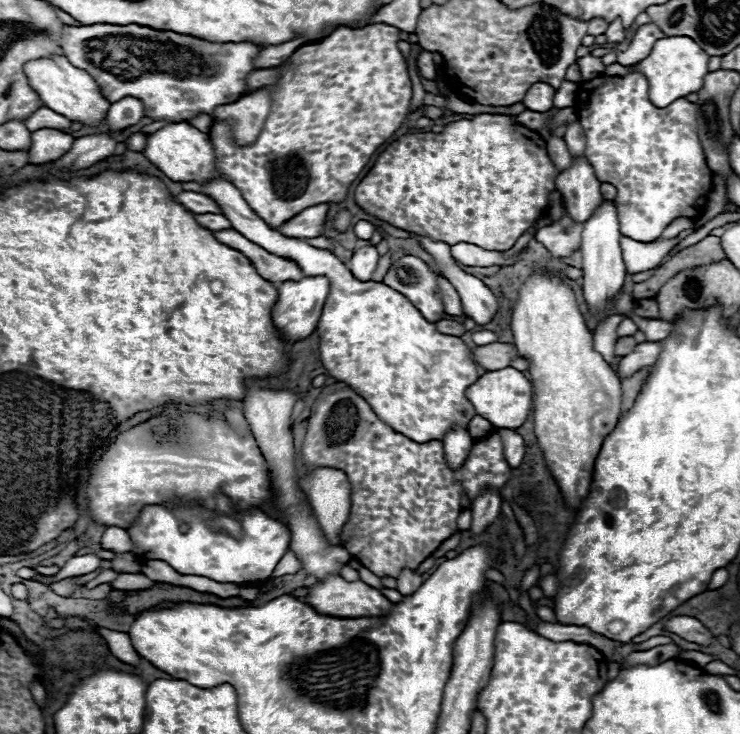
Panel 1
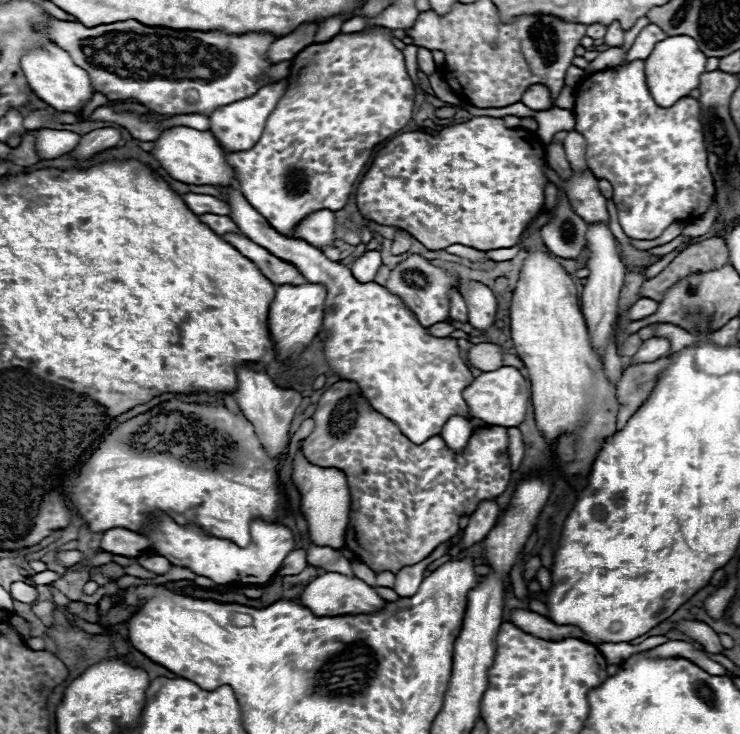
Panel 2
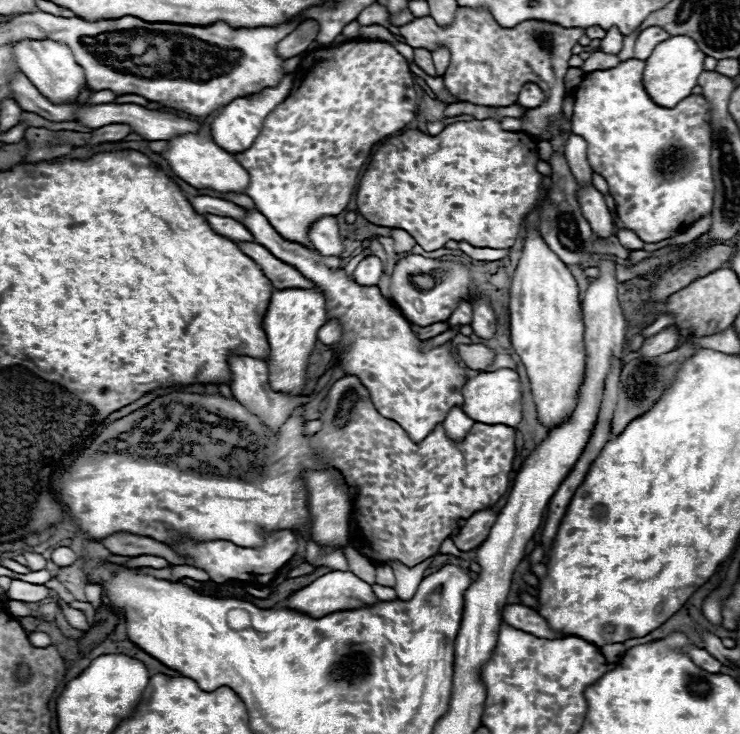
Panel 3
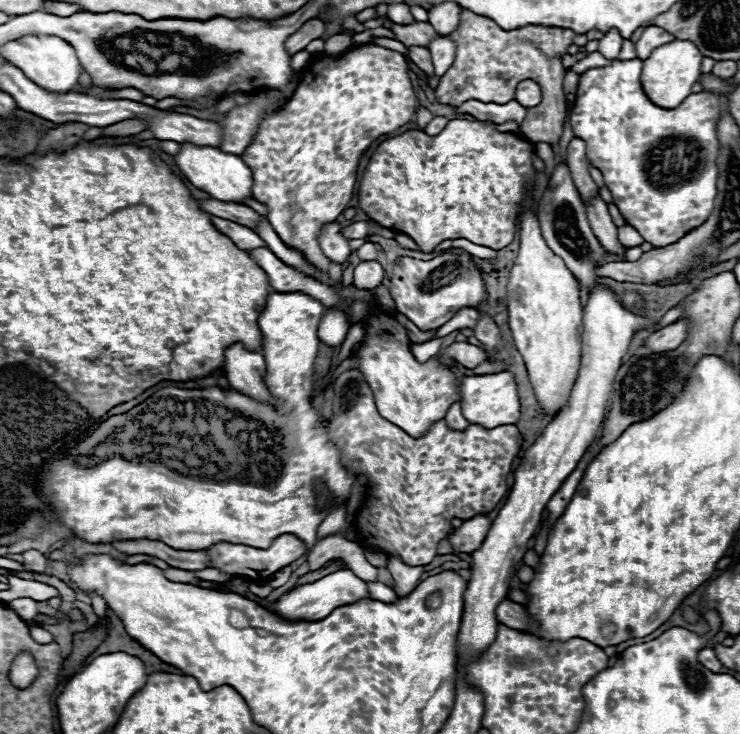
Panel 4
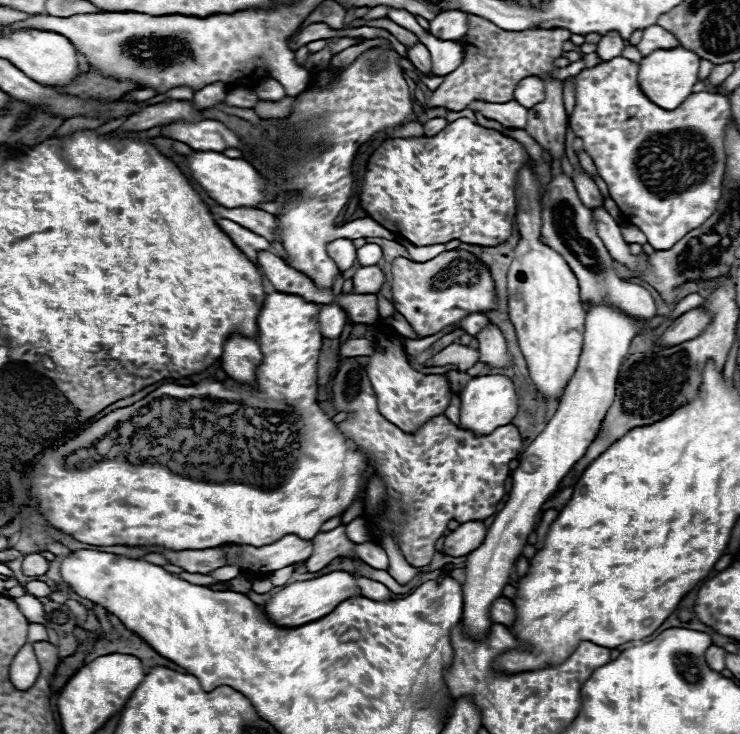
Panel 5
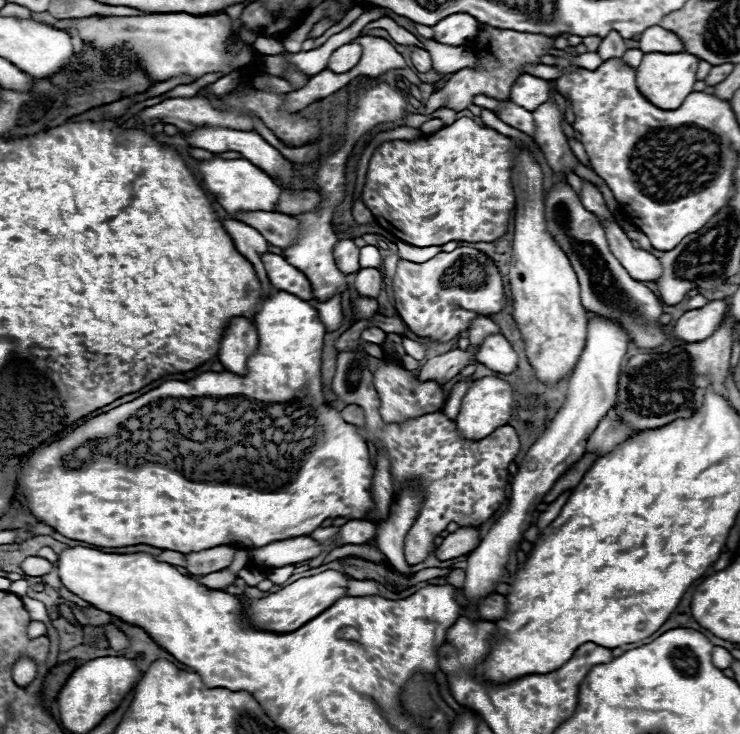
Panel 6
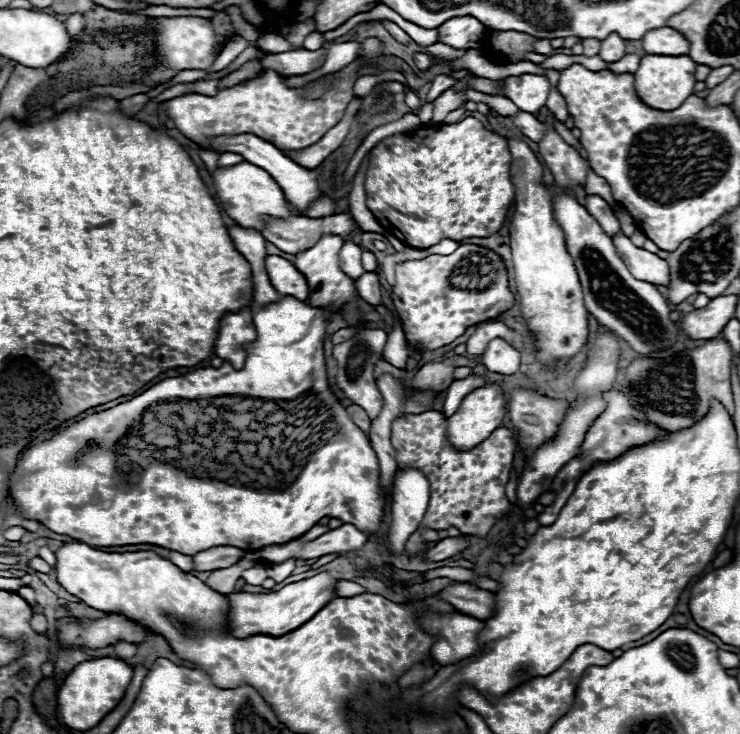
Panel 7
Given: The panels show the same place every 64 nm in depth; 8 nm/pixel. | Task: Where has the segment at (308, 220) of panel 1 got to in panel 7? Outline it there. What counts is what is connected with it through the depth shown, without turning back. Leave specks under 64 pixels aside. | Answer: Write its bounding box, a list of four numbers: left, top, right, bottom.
[340,240,364,280]

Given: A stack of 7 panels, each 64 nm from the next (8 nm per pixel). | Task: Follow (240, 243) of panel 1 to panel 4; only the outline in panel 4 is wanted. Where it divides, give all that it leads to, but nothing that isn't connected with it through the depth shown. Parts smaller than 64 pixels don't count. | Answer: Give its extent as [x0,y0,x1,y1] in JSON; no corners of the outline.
[248,248,340,306]

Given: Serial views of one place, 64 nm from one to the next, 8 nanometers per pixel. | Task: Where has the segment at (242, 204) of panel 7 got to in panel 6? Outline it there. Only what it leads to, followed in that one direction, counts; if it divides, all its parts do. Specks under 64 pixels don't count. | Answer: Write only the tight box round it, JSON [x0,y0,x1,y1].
[198,156,282,214]

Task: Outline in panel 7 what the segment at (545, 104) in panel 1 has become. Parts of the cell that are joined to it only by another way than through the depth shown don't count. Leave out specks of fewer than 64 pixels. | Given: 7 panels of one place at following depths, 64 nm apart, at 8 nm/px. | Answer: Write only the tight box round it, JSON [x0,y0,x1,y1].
[496,74,550,114]

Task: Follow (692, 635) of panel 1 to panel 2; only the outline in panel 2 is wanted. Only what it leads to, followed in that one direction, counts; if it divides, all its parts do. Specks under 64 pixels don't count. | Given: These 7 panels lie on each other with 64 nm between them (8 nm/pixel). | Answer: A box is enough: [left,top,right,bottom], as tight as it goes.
[676,620,722,654]

